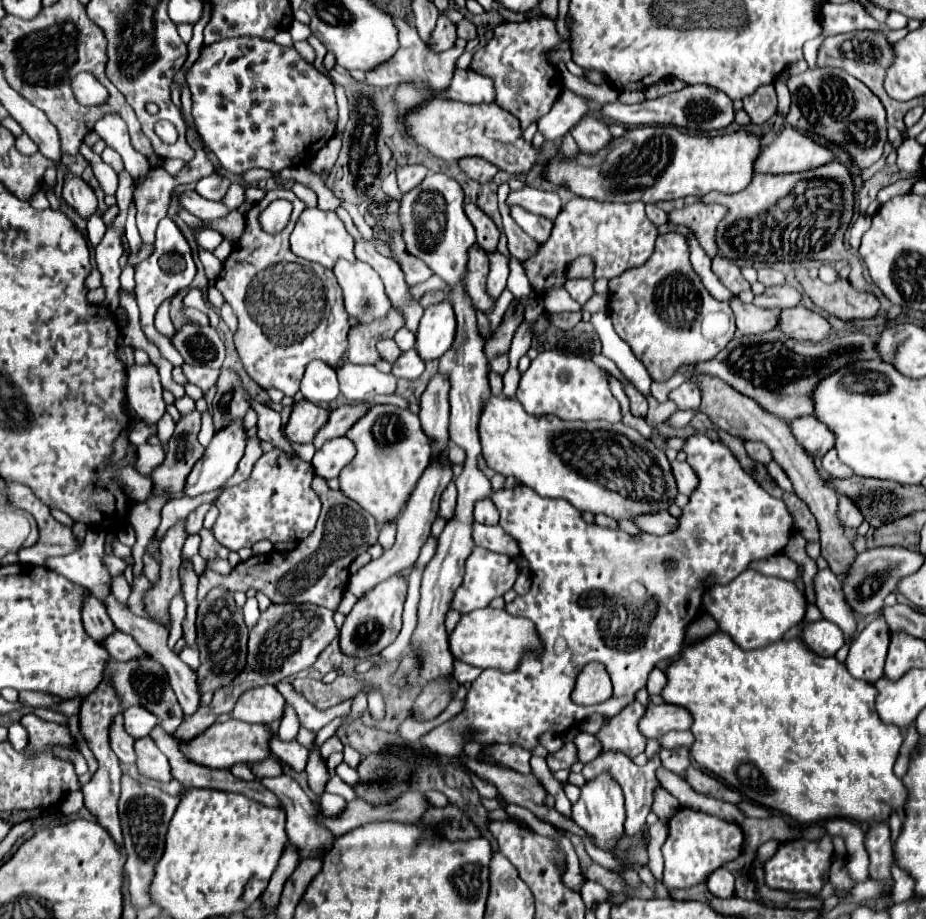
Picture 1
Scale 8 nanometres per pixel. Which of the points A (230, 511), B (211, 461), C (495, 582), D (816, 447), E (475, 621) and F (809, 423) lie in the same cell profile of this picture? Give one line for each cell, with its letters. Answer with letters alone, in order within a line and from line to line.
A
B
C
D F
E

